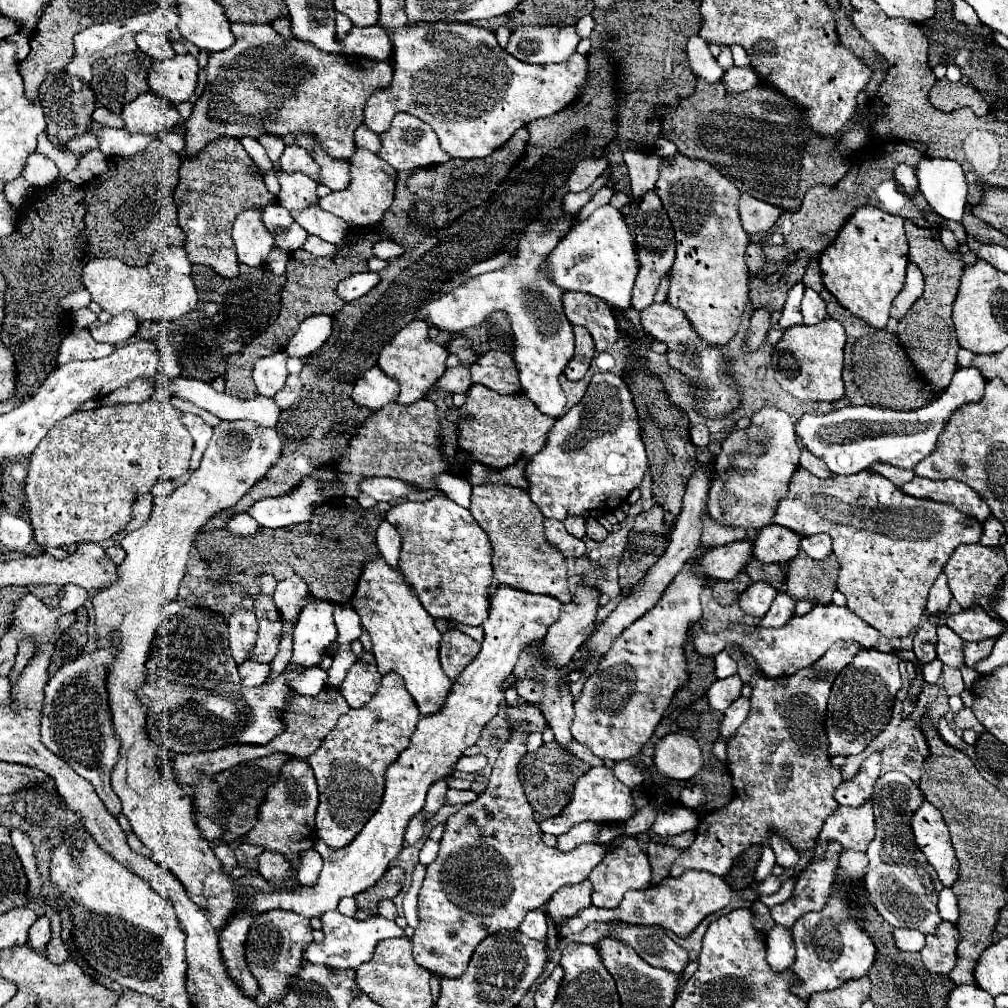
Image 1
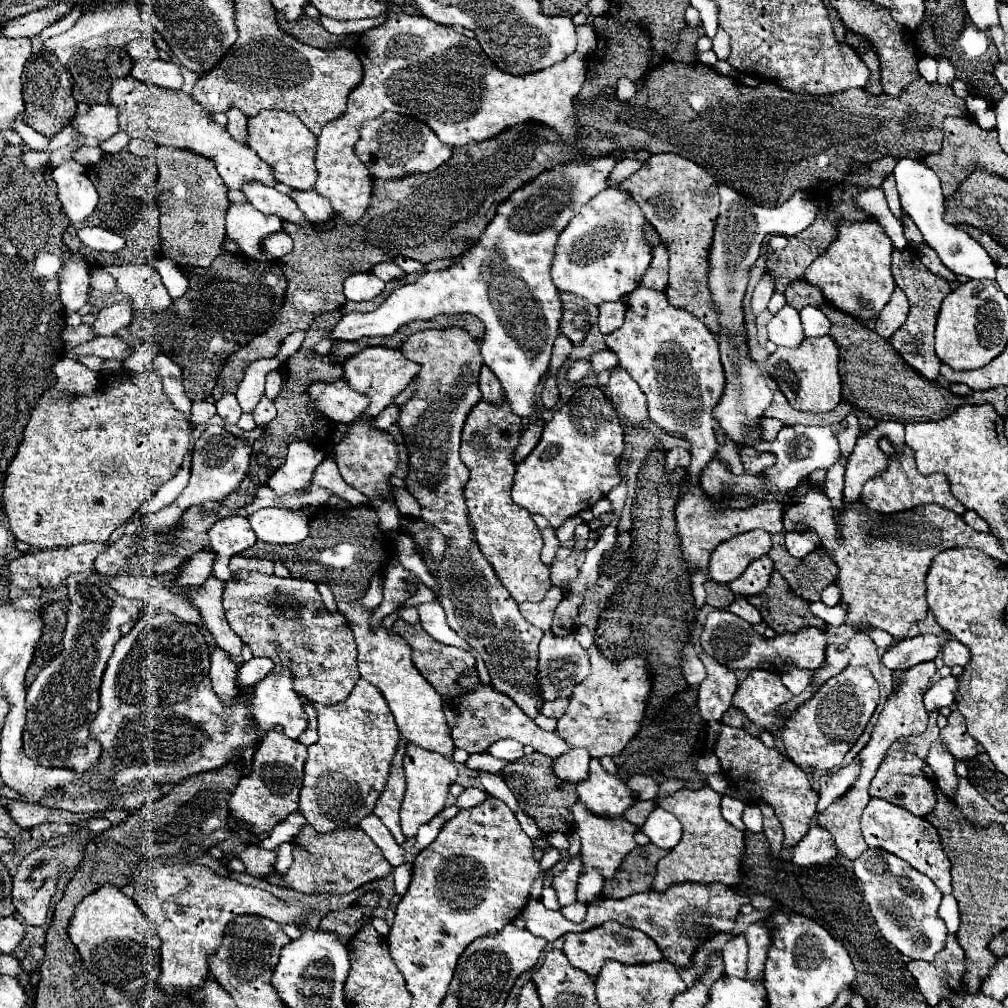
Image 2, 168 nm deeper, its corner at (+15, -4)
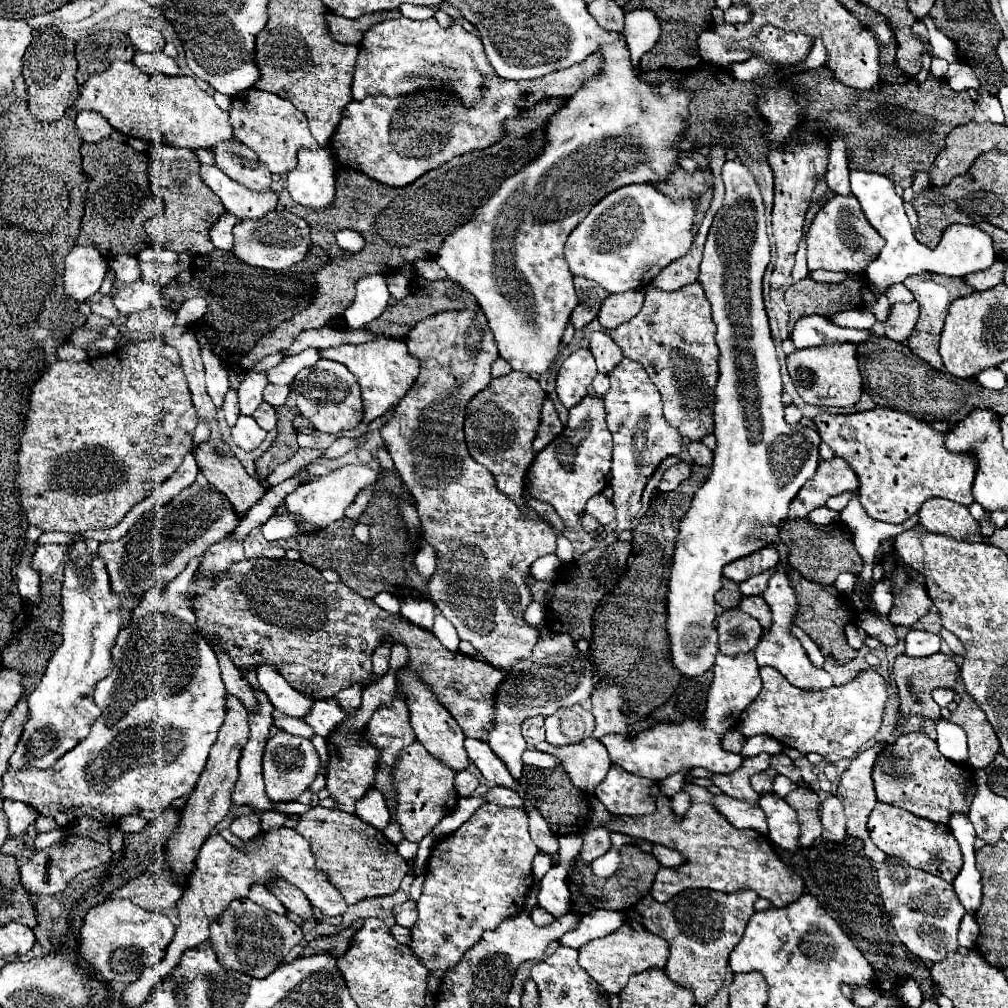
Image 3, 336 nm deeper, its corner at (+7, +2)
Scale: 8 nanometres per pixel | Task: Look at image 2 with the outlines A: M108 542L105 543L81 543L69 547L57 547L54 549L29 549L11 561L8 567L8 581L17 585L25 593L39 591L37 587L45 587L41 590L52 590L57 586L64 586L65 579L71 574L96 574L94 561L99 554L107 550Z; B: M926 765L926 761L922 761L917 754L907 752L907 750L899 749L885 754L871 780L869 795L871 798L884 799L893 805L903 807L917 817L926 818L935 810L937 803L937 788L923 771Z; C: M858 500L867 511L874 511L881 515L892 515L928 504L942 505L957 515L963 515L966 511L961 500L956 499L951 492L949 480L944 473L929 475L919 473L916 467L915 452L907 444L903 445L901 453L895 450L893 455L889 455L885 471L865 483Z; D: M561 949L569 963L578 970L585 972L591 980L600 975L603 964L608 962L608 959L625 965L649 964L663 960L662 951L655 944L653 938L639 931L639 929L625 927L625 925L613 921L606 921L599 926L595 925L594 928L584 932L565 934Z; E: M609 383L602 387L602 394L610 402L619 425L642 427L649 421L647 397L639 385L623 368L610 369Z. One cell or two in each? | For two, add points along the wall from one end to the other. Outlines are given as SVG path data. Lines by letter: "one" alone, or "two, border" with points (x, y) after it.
A: one
B: one
C: one
D: one
E: one

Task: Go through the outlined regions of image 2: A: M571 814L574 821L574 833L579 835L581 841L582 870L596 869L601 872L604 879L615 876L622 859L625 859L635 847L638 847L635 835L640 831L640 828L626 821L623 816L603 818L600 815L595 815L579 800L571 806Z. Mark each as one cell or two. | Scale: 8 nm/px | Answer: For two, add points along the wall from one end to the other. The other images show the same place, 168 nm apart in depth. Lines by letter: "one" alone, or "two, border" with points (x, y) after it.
A: one

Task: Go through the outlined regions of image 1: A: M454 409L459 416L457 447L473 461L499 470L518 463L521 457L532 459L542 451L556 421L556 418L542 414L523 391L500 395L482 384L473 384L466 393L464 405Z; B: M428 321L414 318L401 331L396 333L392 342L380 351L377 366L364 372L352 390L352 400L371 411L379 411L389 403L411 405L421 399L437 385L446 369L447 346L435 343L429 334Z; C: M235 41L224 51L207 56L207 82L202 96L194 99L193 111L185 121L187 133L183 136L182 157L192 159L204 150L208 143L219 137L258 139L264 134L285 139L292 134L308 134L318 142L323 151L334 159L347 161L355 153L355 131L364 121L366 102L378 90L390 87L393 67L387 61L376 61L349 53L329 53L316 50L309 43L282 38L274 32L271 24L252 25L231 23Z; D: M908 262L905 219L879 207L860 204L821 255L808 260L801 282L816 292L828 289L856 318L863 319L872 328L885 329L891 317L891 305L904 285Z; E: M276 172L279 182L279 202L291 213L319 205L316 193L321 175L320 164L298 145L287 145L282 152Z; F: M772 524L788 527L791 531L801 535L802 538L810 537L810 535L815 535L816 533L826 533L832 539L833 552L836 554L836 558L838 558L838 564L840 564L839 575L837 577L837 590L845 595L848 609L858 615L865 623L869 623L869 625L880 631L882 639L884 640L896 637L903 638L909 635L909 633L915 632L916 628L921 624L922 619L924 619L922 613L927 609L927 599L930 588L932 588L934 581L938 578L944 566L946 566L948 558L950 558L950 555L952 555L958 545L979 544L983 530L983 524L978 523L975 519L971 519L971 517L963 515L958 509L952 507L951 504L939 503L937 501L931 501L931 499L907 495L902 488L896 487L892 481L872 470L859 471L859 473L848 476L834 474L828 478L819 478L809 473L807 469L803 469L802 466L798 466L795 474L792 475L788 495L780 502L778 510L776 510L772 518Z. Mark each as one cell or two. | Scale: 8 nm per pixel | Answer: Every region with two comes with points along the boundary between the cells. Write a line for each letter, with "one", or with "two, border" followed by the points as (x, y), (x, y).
A: one
B: two, border (376, 366), (379, 366), (388, 375), (393, 376), (397, 380), (399, 384), (397, 401)
C: one
D: two, border (817, 259), (820, 278), (824, 287)
E: two, border (277, 169), (284, 173), (294, 171), (303, 173), (316, 180)
F: one

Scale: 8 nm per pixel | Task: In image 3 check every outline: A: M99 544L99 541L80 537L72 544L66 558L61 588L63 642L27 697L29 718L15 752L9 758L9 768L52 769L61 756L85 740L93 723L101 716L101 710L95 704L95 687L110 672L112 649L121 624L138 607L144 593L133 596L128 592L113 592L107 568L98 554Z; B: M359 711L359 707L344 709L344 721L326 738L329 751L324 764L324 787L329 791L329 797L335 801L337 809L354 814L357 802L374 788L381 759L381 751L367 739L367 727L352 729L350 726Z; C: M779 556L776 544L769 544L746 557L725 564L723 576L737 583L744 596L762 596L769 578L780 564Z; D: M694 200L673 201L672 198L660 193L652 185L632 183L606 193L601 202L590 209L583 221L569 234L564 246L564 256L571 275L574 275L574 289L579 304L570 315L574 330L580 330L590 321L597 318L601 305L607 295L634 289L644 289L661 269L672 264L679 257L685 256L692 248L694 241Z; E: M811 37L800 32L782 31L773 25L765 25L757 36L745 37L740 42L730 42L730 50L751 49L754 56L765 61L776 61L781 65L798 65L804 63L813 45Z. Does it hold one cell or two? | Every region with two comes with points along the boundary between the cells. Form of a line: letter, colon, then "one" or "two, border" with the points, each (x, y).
A: one
B: one
C: two, border (777, 566), (767, 568), (763, 572), (749, 576), (737, 583)
D: two, border (574, 277), (582, 276), (589, 278), (595, 283), (600, 284), (610, 293)
E: one

